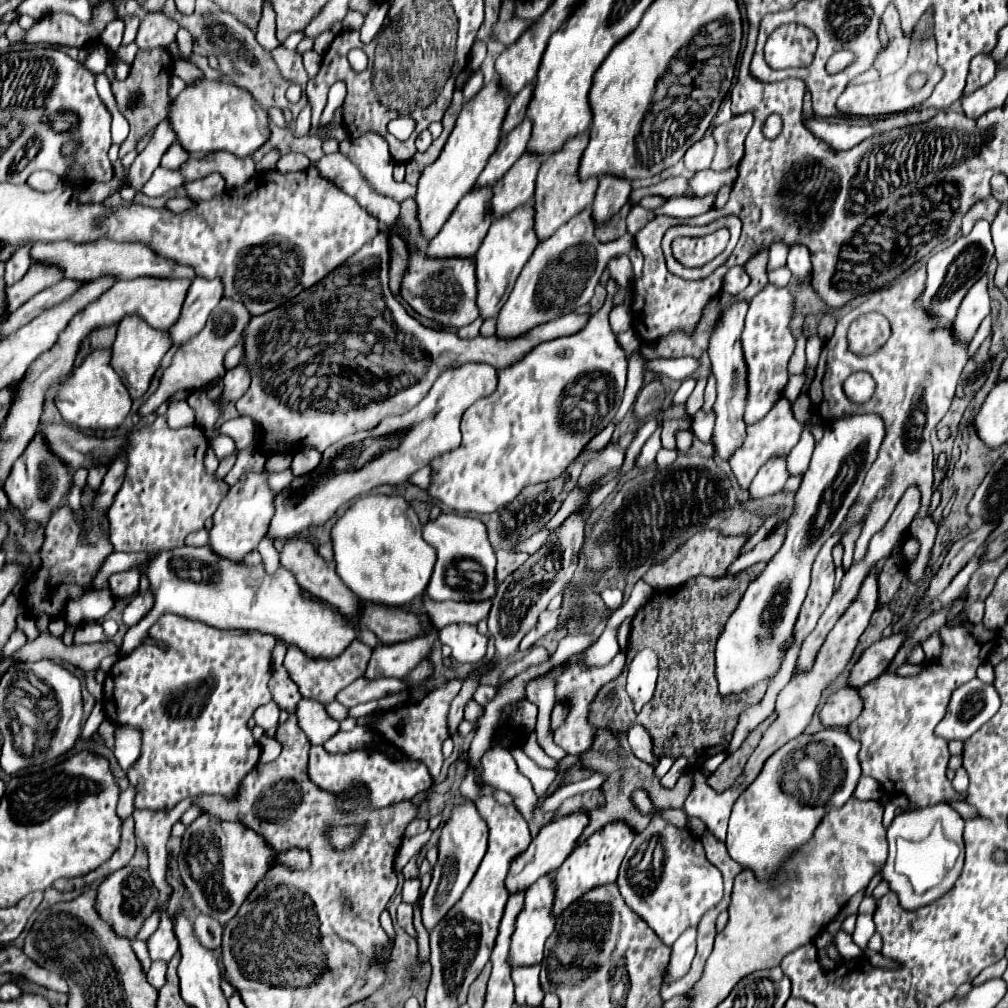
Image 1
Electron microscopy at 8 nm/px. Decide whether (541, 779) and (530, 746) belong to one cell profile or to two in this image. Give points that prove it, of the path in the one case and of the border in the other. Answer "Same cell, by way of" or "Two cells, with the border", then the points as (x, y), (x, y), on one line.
Two cells, with the border (522, 742), (524, 752), (540, 768), (555, 770), (557, 773)

